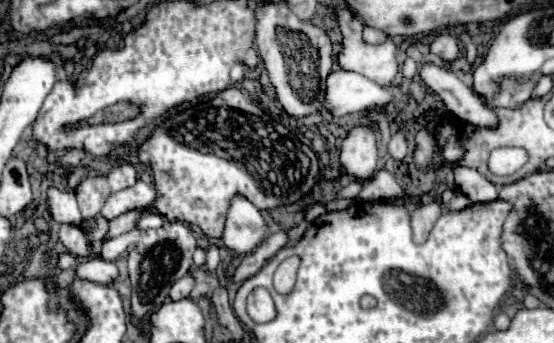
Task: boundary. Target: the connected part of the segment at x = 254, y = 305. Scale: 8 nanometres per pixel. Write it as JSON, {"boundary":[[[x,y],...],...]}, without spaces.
{"boundary":[[[256,288],[250,296],[248,296],[248,314],[254,322],[268,322],[276,316],[274,310],[274,302],[272,296],[268,294],[268,290],[264,288]]]}

